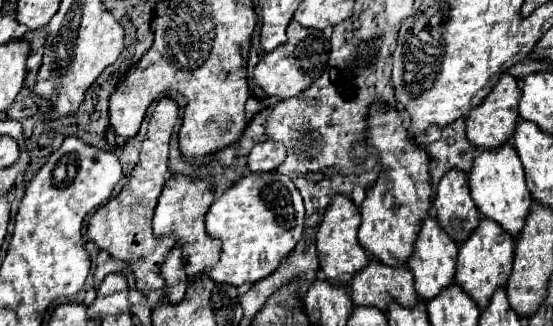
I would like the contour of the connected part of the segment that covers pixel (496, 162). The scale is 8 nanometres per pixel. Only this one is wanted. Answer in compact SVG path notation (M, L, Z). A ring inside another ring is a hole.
M503 145L495 151L481 151L475 157L473 169L469 173L469 187L481 215L499 223L507 233L511 233L513 239L517 239L533 205L533 197L525 185L525 173L517 151L511 145Z

